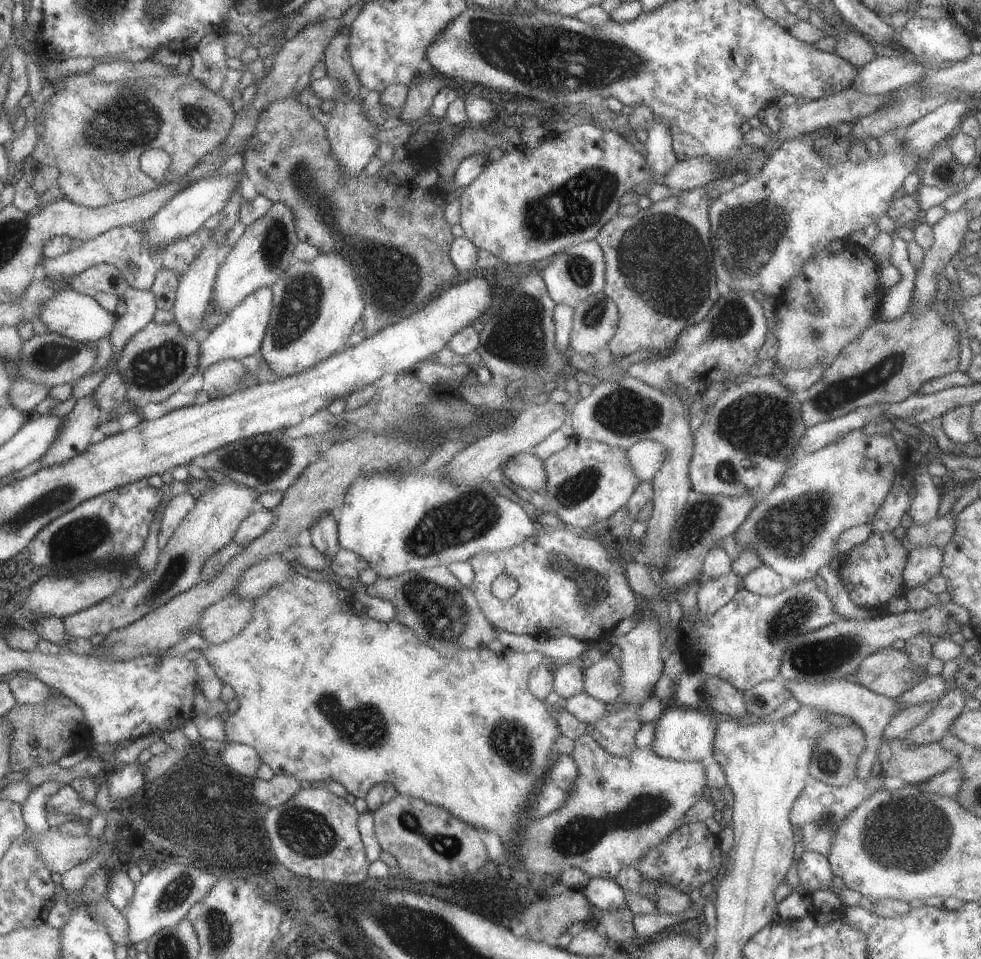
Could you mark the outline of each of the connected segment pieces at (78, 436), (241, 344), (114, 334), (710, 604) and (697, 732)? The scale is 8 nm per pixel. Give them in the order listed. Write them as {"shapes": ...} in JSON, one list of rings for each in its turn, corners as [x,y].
{"shapes":[[[[93,392],[89,396],[79,398],[73,410],[69,412],[69,416],[65,416],[63,432],[59,432],[55,444],[49,446],[51,450],[45,456],[41,456],[43,468],[59,466],[79,456],[89,446],[89,438],[95,430],[99,416],[101,416],[101,410],[99,410],[99,404],[95,402]]],[[[257,288],[257,290],[251,292],[247,298],[243,298],[243,300],[239,302],[239,306],[233,306],[231,312],[225,316],[225,320],[207,336],[205,342],[201,342],[197,374],[201,374],[201,370],[203,370],[207,364],[211,364],[211,362],[215,362],[215,360],[221,360],[221,358],[243,360],[245,356],[255,356],[257,350],[261,348],[263,336],[265,336],[265,332],[267,332],[271,308],[273,308],[271,288]]],[[[127,286],[123,294],[127,312],[113,324],[111,328],[111,344],[113,344],[113,354],[121,350],[129,338],[133,338],[141,328],[145,328],[149,322],[153,322],[155,314],[155,298],[151,288],[149,290],[133,290]]],[[[731,572],[727,576],[719,576],[719,578],[707,582],[705,586],[701,586],[695,596],[697,610],[699,610],[697,622],[709,620],[709,616],[713,616],[723,604],[727,604],[739,590],[743,590],[741,580]]],[[[691,706],[683,708],[671,708],[665,712],[655,728],[655,738],[653,738],[653,752],[671,760],[679,762],[703,762],[705,758],[711,756],[713,752],[713,740],[715,740],[715,728],[719,724],[719,716],[711,712],[699,712]]]]}

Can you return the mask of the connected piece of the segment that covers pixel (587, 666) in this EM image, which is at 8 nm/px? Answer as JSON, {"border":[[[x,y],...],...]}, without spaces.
{"border":[[[603,654],[597,662],[583,662],[583,694],[599,704],[609,704],[617,696],[617,678],[619,668],[609,654]]]}

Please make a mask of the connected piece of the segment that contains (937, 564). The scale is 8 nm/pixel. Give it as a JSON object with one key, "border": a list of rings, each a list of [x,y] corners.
{"border":[[[917,544],[915,548],[909,550],[907,564],[903,570],[903,582],[905,588],[909,590],[911,586],[925,586],[925,582],[941,574],[943,566],[943,548],[941,546],[927,546],[927,544]]]}

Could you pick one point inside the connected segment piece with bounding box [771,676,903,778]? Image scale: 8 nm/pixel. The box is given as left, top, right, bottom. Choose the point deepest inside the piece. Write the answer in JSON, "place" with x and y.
{"place":[870,713]}

